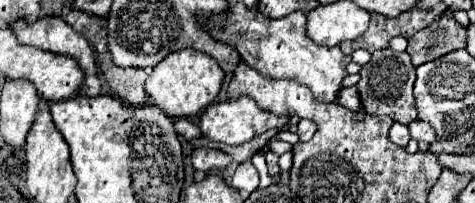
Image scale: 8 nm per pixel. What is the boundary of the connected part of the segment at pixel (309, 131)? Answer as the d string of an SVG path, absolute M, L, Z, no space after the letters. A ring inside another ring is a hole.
M301 119L297 126L297 135L301 142L309 141L317 130L316 124L308 119Z

